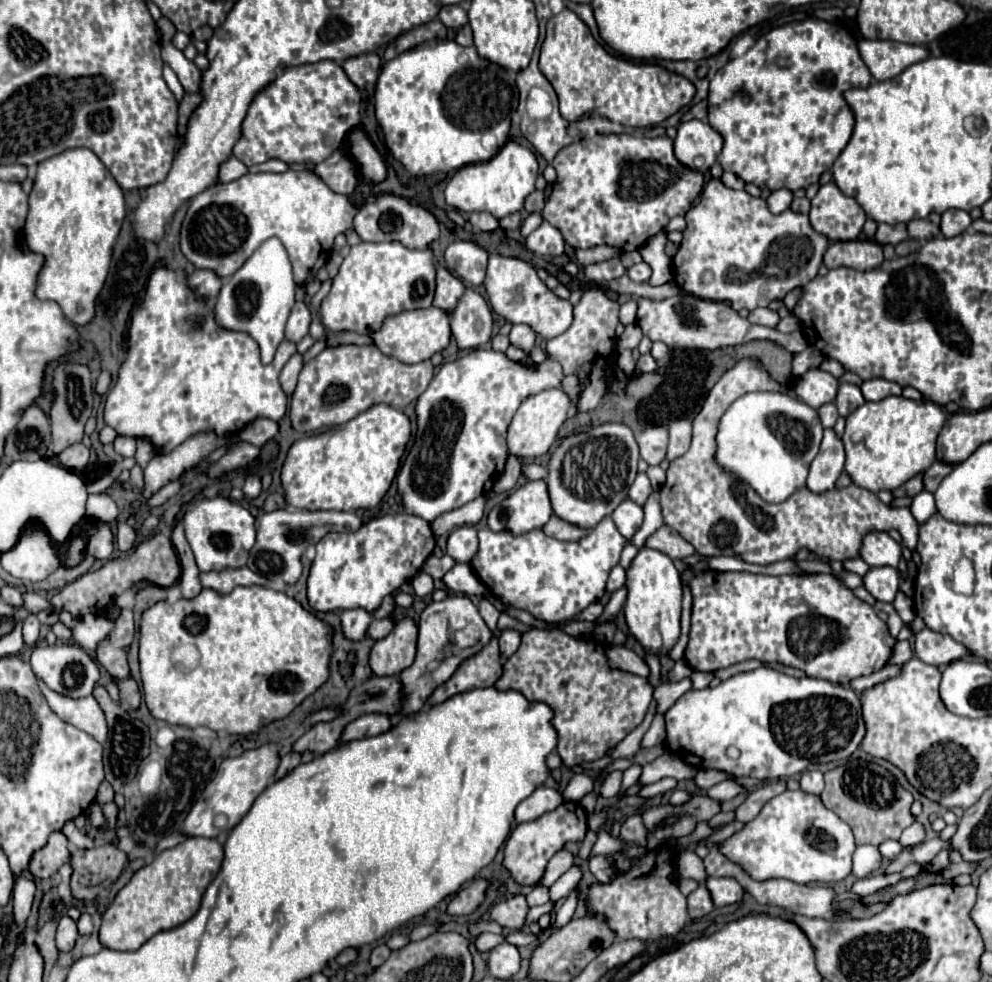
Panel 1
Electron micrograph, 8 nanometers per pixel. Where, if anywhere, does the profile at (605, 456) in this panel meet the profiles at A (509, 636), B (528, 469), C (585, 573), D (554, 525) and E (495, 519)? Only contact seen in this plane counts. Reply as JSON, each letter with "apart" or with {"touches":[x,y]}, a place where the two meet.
{"A":"apart","B":{"touches":[546,471]},"C":{"touches":[599,521]},"D":{"touches":[570,522]},"E":{"touches":[549,496]}}

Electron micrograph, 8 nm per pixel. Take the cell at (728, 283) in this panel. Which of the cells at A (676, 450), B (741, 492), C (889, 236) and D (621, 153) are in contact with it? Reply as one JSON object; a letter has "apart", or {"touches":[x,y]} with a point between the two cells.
{"A":"apart","B":"apart","C":"apart","D":{"touches":[695,200]}}

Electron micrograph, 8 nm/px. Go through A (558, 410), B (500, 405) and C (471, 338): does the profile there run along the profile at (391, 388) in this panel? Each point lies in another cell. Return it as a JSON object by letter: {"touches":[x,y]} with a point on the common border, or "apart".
{"A":"apart","B":{"touches":[428,385]},"C":"apart"}

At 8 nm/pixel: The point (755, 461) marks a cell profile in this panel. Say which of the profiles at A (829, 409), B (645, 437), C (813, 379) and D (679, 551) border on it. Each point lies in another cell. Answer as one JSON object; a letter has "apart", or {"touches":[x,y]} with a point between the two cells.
{"A":{"touches":[819,419]},"B":"apart","C":{"touches":[805,403]},"D":"apart"}

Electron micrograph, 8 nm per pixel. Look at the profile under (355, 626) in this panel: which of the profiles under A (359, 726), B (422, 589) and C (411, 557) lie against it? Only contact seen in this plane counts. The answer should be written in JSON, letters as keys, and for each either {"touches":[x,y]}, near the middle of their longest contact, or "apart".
{"A":"apart","B":"apart","C":{"touches":[357,608]}}

